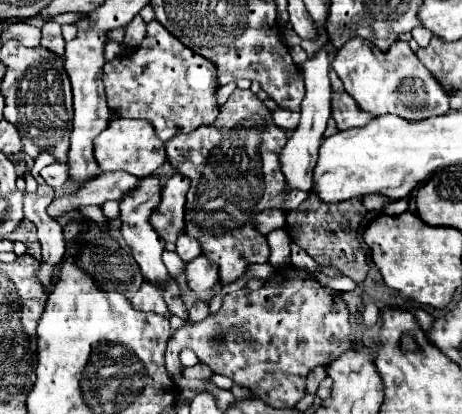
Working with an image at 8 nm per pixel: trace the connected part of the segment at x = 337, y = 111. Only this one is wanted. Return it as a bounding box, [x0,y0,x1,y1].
[331,92,377,130]

